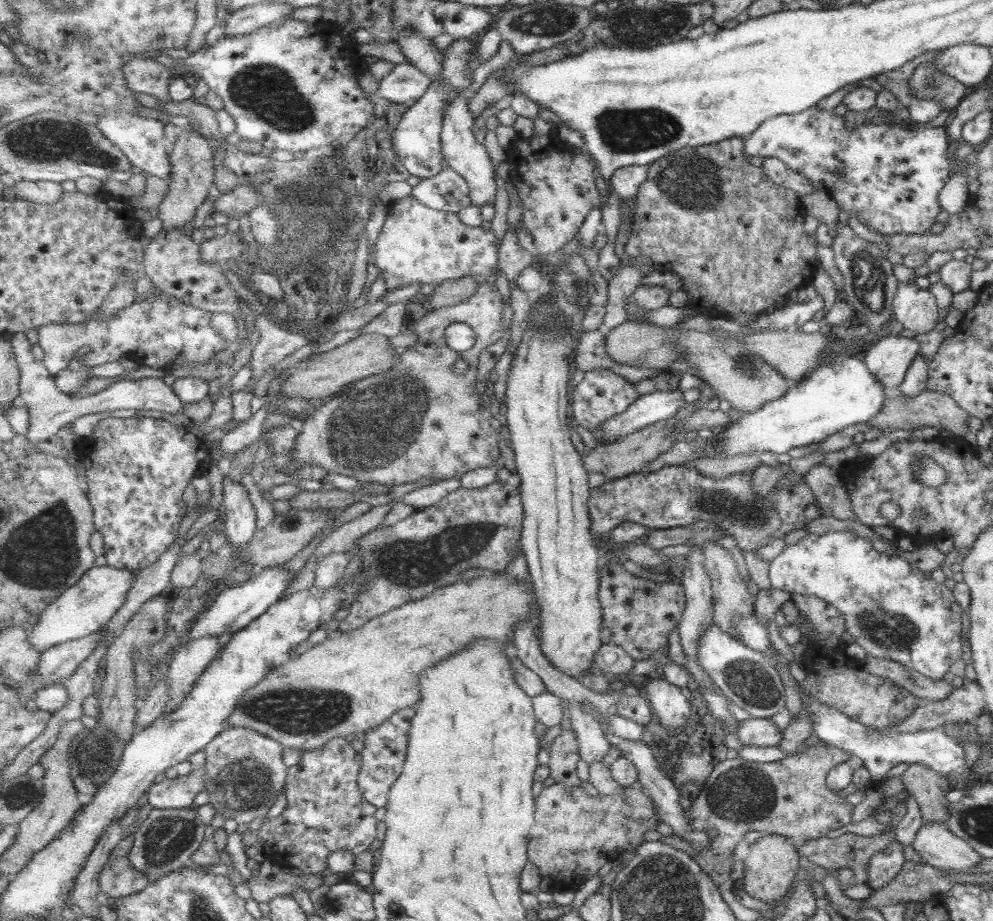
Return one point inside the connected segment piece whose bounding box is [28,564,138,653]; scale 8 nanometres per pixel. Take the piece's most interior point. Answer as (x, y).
(84, 609)

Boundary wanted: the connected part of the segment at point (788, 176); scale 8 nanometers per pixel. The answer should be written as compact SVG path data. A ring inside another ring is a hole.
M764 157L763 170L771 182L796 192L799 198L814 193L814 188L804 176L788 169L778 158Z

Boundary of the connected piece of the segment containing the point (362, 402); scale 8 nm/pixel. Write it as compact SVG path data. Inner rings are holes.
M486 280L478 285L478 291L467 302L426 313L415 324L413 333L417 335L416 344L396 352L393 369L359 380L346 394L340 392L337 396L320 401L310 416L299 421L295 459L301 465L309 463L322 467L329 473L385 486L411 484L421 478L437 478L439 481L460 479L467 472L498 466L499 431L489 425L481 412L481 393L477 391L477 364L479 354L504 336L503 307L501 292L497 290L495 283ZM455 323L467 323L475 330L479 338L475 349L456 352L447 346L447 328ZM459 359L465 359L469 365L468 371L463 375L455 374L455 362Z

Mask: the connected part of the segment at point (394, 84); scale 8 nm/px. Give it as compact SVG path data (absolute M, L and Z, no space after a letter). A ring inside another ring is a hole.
M411 63L394 65L393 72L380 83L376 93L363 92L365 98L375 104L379 98L386 98L397 104L413 106L432 85L431 77Z

